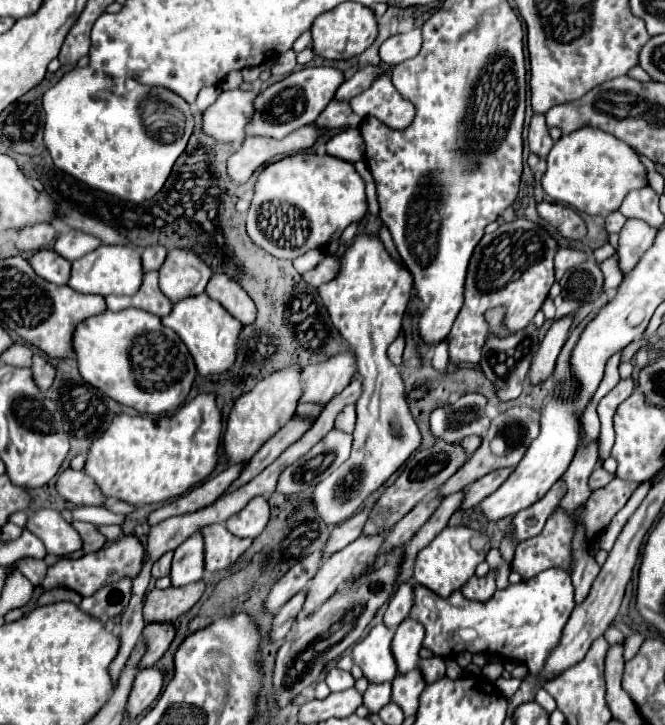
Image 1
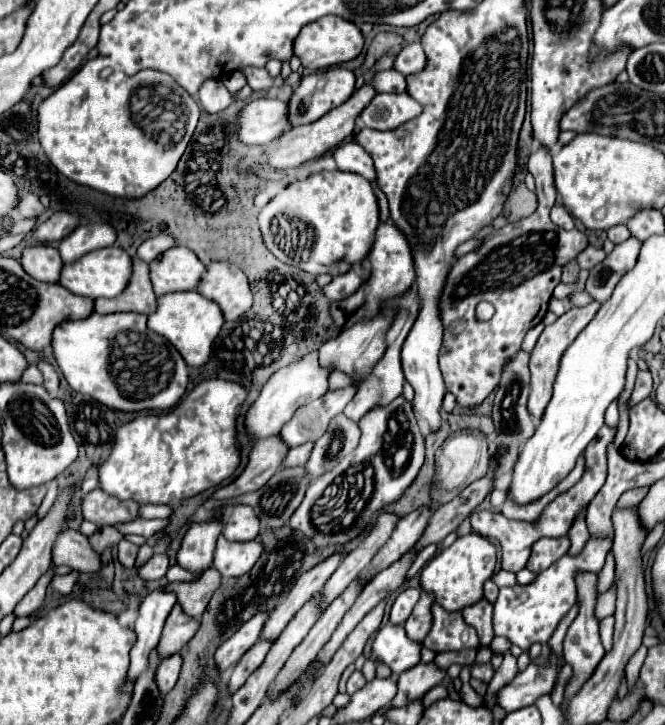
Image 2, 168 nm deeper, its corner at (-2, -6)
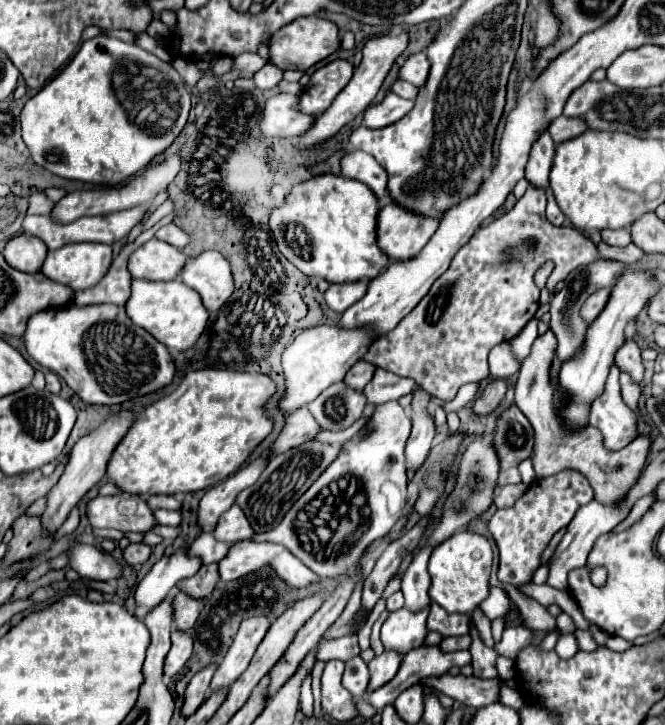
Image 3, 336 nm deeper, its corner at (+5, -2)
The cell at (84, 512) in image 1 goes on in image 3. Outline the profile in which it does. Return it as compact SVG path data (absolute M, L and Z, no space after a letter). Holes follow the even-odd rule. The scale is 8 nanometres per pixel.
M156 510L154 518L160 526L178 526L180 524L180 512L176 510Z

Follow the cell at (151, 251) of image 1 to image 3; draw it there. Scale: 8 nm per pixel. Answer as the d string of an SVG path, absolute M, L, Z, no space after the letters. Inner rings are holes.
M166 224L166 226L162 226L162 228L156 232L156 238L158 238L158 240L164 240L164 242L168 242L168 244L180 248L180 250L190 242L188 234L186 234L184 230L180 230L176 224Z

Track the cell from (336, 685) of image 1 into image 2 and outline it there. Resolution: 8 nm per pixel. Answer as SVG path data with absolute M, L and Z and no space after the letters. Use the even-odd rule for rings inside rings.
M355 670L355 672L349 676L349 680L347 680L347 694L355 694L355 692L361 690L365 684L367 684L367 680L365 680L363 672L361 672L361 670Z

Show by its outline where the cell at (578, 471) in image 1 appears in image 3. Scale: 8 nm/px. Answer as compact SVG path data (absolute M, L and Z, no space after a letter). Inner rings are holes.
M576 630L574 636L576 636L576 642L578 642L578 648L580 648L580 650L584 650L584 652L592 652L592 650L598 648L598 644L592 640L592 636L590 636L588 632L580 632L580 630Z

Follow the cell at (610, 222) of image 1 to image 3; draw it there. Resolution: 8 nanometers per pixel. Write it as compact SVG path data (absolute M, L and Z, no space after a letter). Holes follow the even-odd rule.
M628 228L602 230L602 240L610 246L628 246L630 244L630 230Z

